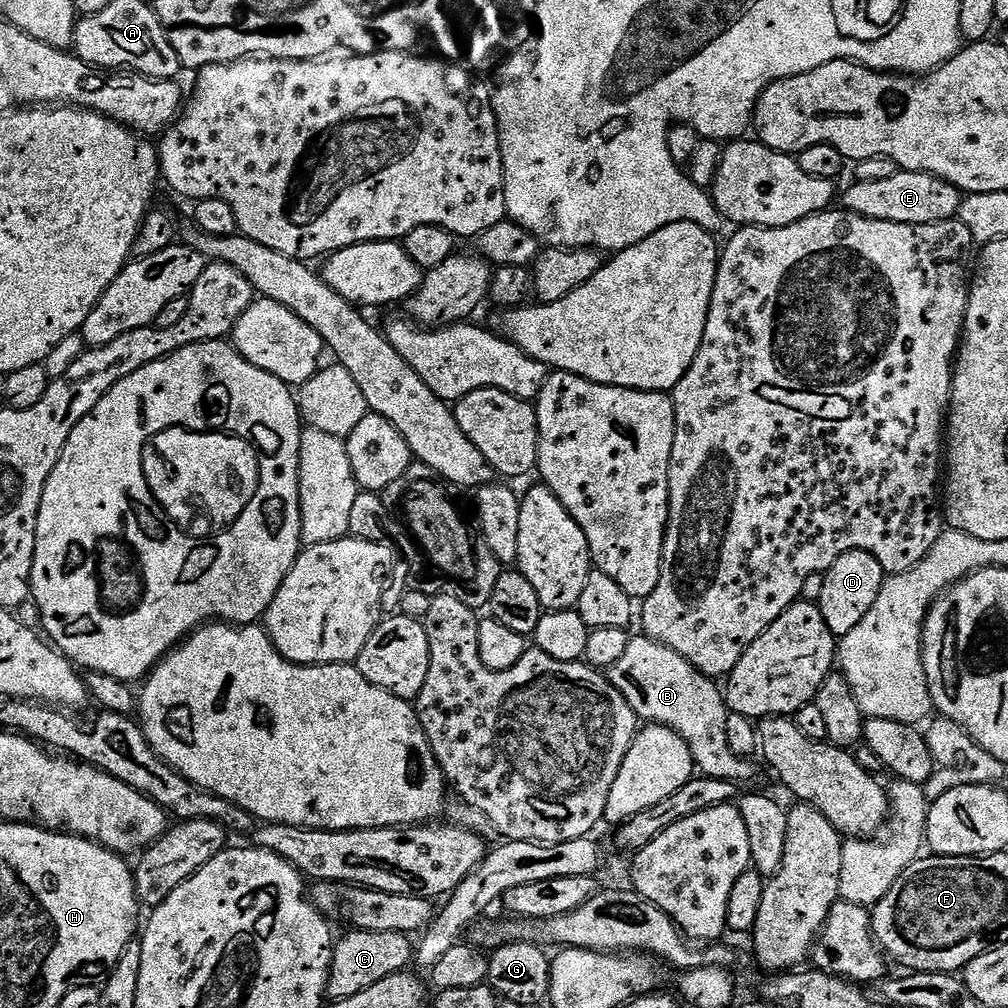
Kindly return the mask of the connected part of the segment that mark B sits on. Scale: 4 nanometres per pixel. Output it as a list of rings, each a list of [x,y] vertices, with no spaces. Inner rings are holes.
[[[643,634],[633,635],[626,646],[626,654],[622,654],[622,658],[618,658],[618,662],[614,662],[614,666],[607,669],[606,675],[608,683],[619,690],[622,698],[626,698],[626,702],[630,702],[630,706],[636,711],[637,717],[641,721],[664,724],[683,738],[692,755],[693,765],[703,775],[728,780],[735,785],[739,785],[740,780],[755,778],[757,761],[734,754],[734,750],[730,750],[730,746],[726,742],[726,722],[730,713],[721,685],[719,688],[716,685],[719,683],[713,677],[704,676],[696,671],[693,664],[686,662],[686,658],[682,658],[682,654],[662,646],[657,640],[651,640],[650,637]]]

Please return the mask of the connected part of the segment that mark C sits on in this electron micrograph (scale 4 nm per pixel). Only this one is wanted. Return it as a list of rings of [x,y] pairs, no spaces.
[[[359,930],[349,931],[349,936],[344,936],[335,941],[332,949],[332,965],[330,966],[330,978],[328,979],[329,1001],[350,998],[354,994],[362,994],[366,986],[374,986],[374,982],[382,982],[382,978],[390,978],[390,974],[403,972],[413,963],[414,944],[407,935],[402,932],[362,932]]]

